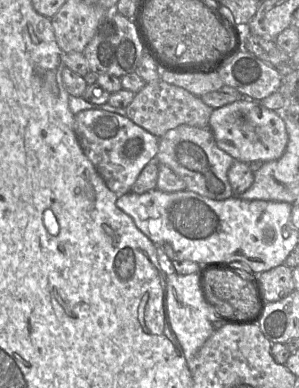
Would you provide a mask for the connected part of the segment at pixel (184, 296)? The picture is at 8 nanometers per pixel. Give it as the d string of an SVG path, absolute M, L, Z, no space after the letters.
M201 271L188 275L177 273L166 275L167 286L167 318L169 326L179 342L188 367L192 358L214 332L213 322L217 320L217 314L207 302L201 286Z

